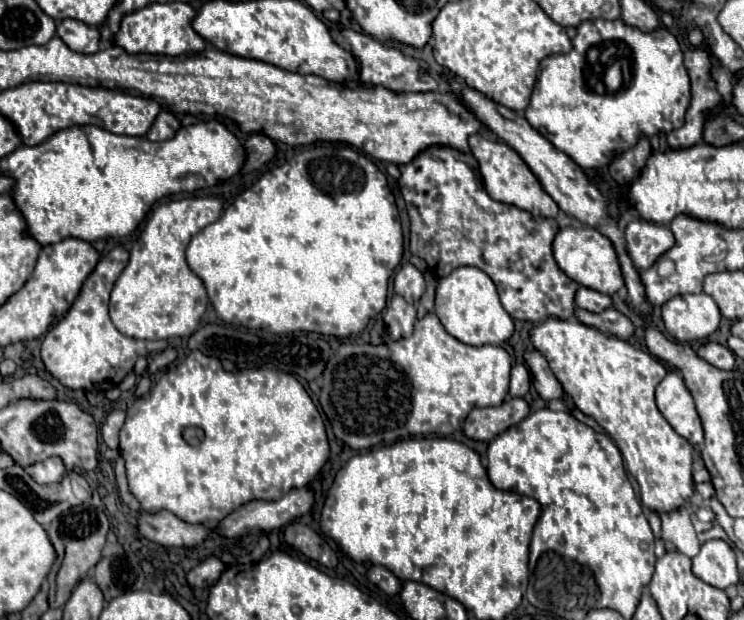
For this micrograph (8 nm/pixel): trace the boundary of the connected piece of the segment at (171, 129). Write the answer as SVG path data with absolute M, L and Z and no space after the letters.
M161 111L153 123L153 127L147 133L147 139L153 141L161 141L161 139L171 139L177 131L179 131L181 123L177 121L177 117L171 111Z

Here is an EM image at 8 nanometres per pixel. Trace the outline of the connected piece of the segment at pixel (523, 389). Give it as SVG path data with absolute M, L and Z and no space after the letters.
M515 365L511 369L511 385L509 385L509 395L511 397L523 397L531 387L531 377L525 365Z

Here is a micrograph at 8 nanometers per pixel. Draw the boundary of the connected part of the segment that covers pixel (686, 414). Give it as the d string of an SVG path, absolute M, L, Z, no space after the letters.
M677 371L667 373L667 377L657 385L655 391L657 407L661 415L671 423L671 427L687 439L691 445L703 443L701 419L695 411L691 393L687 391L681 375Z

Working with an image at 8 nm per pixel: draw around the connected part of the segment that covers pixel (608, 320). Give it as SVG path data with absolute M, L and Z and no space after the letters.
M613 307L605 309L603 313L589 313L585 309L577 309L577 319L589 327L603 331L605 335L613 335L623 341L629 341L635 333L635 325L631 323L631 319Z

